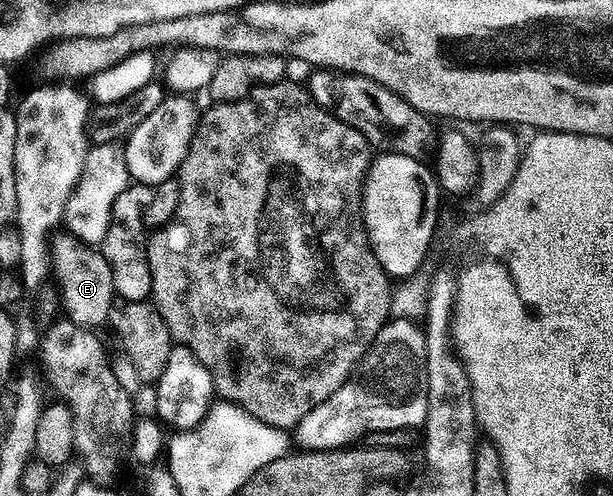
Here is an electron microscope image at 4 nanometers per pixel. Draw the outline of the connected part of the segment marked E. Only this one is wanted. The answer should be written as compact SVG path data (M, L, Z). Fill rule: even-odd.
M61 230L49 241L49 267L60 292L64 315L84 328L100 329L100 324L114 311L113 279L107 258L94 245L85 244L68 230Z

